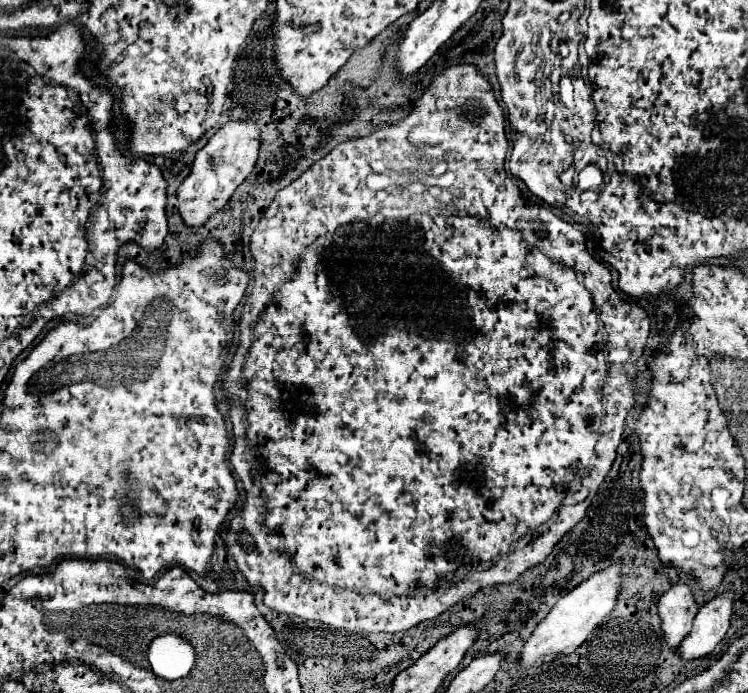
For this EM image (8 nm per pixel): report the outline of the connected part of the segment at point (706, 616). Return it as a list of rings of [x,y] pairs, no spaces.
[[[732,591],[718,595],[708,601],[696,615],[692,631],[684,637],[678,647],[678,653],[684,661],[706,657],[714,651],[714,647],[724,639],[730,619],[732,619]]]

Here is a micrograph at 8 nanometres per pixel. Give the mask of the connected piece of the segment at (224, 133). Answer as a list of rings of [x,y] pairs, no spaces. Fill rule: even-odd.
[[[230,121],[196,153],[190,175],[178,189],[178,211],[188,227],[202,227],[232,197],[236,187],[252,173],[260,147],[260,129],[254,121]]]

